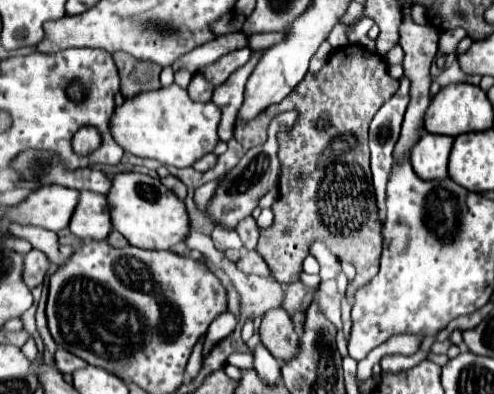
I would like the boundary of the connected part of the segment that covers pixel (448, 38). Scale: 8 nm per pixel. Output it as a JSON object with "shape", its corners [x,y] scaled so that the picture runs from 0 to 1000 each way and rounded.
{"shape":[[[925,69],[925,74],[917,74],[917,79],[897,79],[897,84],[893,84],[893,99],[889,99],[889,124],[893,124],[897,135],[913,135],[913,129],[921,129],[925,109],[929,109],[937,94],[945,94],[945,79],[933,74],[933,69]]]}

